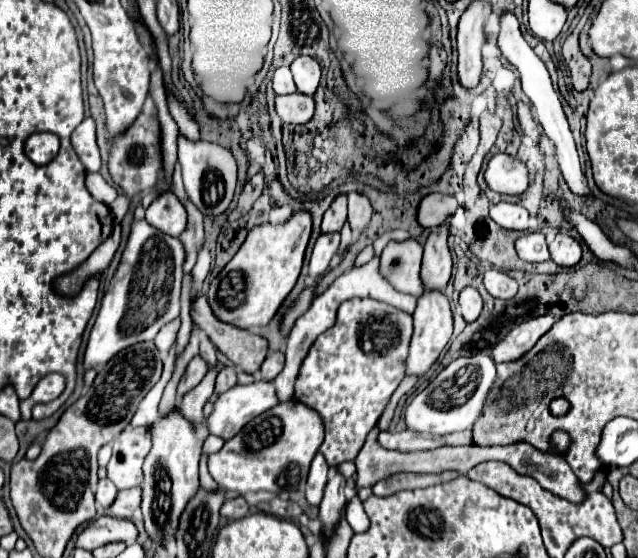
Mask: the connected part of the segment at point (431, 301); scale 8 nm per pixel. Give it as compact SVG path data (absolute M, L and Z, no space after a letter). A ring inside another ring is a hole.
M423 292L417 308L413 312L413 338L411 338L411 346L409 346L409 356L407 356L407 376L417 376L421 378L439 358L441 350L447 346L451 332L453 332L453 316L451 316L451 308L449 308L449 300L445 298L443 292Z

